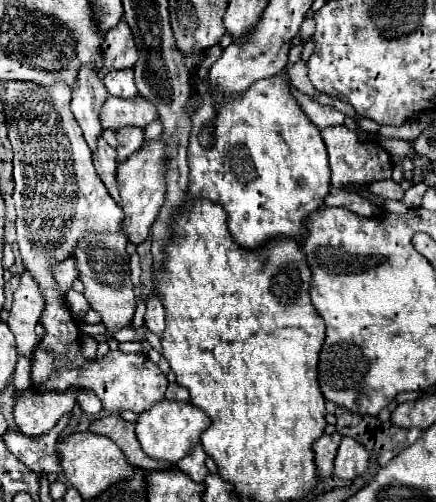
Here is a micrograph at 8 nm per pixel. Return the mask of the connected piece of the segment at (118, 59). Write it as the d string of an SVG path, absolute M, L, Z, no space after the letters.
M120 19L116 27L112 27L104 35L104 69L128 69L136 63L136 45L128 23Z

